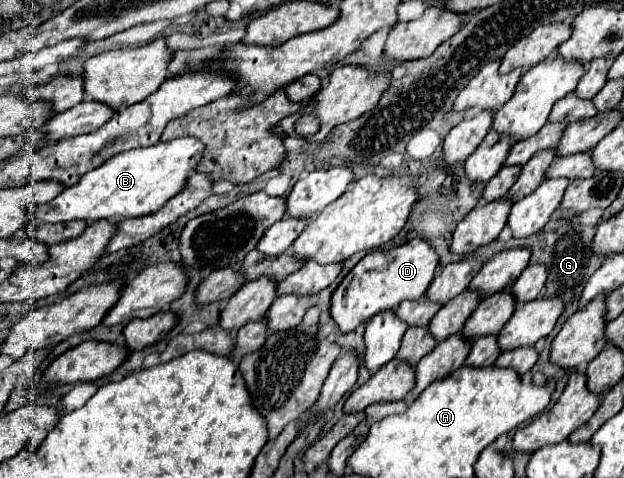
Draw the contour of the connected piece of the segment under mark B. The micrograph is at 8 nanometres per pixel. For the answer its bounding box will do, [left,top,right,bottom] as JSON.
[30,137,204,223]

